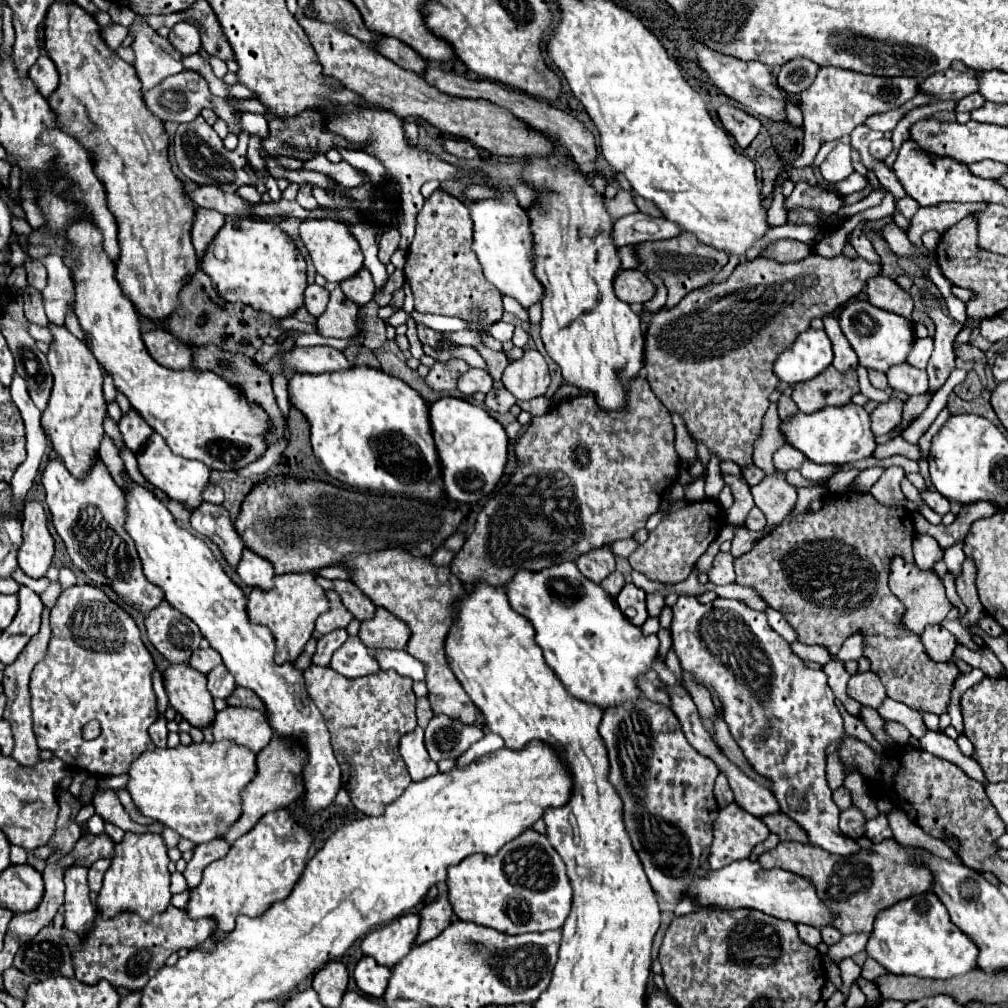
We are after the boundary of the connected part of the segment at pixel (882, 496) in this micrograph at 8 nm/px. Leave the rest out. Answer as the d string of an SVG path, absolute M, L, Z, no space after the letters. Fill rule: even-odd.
M890 466L880 476L880 480L870 488L870 494L882 504L902 506L902 500L904 500L904 494L900 490L900 480L902 478L904 478L904 470L900 466Z

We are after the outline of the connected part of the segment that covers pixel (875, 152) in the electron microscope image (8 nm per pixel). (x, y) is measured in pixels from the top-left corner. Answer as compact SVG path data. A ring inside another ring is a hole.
M886 138L876 140L874 144L870 144L870 154L872 154L876 160L884 160L890 152L892 152L892 142L886 140Z

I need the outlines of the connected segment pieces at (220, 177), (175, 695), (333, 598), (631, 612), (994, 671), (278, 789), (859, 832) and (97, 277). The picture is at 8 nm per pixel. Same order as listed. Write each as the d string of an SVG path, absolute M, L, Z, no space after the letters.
M202 116L194 118L188 124L180 124L174 136L174 150L176 150L176 162L180 166L180 170L196 184L208 184L208 186L216 186L224 192L236 192L240 186L256 186L256 182L248 176L248 172L244 170L246 166L246 144L248 138L244 140L240 136L240 142L236 146L236 150L226 150L222 140L218 138L218 134L214 132L212 126L208 126L204 122Z
M172 664L164 672L164 688L170 706L196 728L210 728L216 710L206 688L206 676L186 664Z
M326 592L330 598L330 610L326 614L322 614L316 620L316 632L318 634L326 634L338 628L348 628L348 624L352 622L352 614L344 608L344 604L340 602L340 596L336 592Z
M626 584L626 586L622 588L622 592L616 596L618 608L620 608L622 614L628 618L628 622L634 624L634 626L642 626L642 622L648 618L644 598L646 598L644 590L636 588L634 584Z
M958 645L951 658L951 662L955 664L956 659L962 659L966 664L970 664L972 668L980 668L986 676L998 678L1004 674L1004 666L1002 662L994 656L988 647L980 648L980 650L970 650L963 645Z
M272 738L272 742L256 756L256 776L254 780L242 790L242 816L238 820L238 824L234 824L234 828L230 828L230 832L224 836L224 840L232 846L240 836L244 836L266 812L270 810L280 810L284 806L288 806L290 802L298 800L302 794L302 768L306 764L306 756L302 754L302 750L298 750L296 746L288 746L278 738Z
M856 806L848 808L846 812L840 812L840 832L844 836L850 836L854 840L864 836L864 824L866 824L864 814Z
M88 218L74 220L72 226L66 226L66 242L68 246L62 254L62 260L70 268L70 278L74 282L74 314L86 332L86 344L92 350L94 358L102 370L112 376L116 390L128 398L132 410L136 410L146 420L146 424L166 440L174 454L204 462L212 470L240 470L246 464L262 458L266 452L264 432L268 430L268 416L262 408L246 402L244 394L238 388L230 386L214 372L198 372L192 368L170 370L152 360L142 342L138 312L134 304L122 296L122 290L114 278L114 262L104 252L102 234L94 222Z

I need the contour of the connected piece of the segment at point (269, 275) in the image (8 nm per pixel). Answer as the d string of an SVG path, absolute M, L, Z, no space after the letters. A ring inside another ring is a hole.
M228 220L208 244L200 268L226 302L244 302L274 318L288 318L304 304L306 262L296 244L274 222Z

